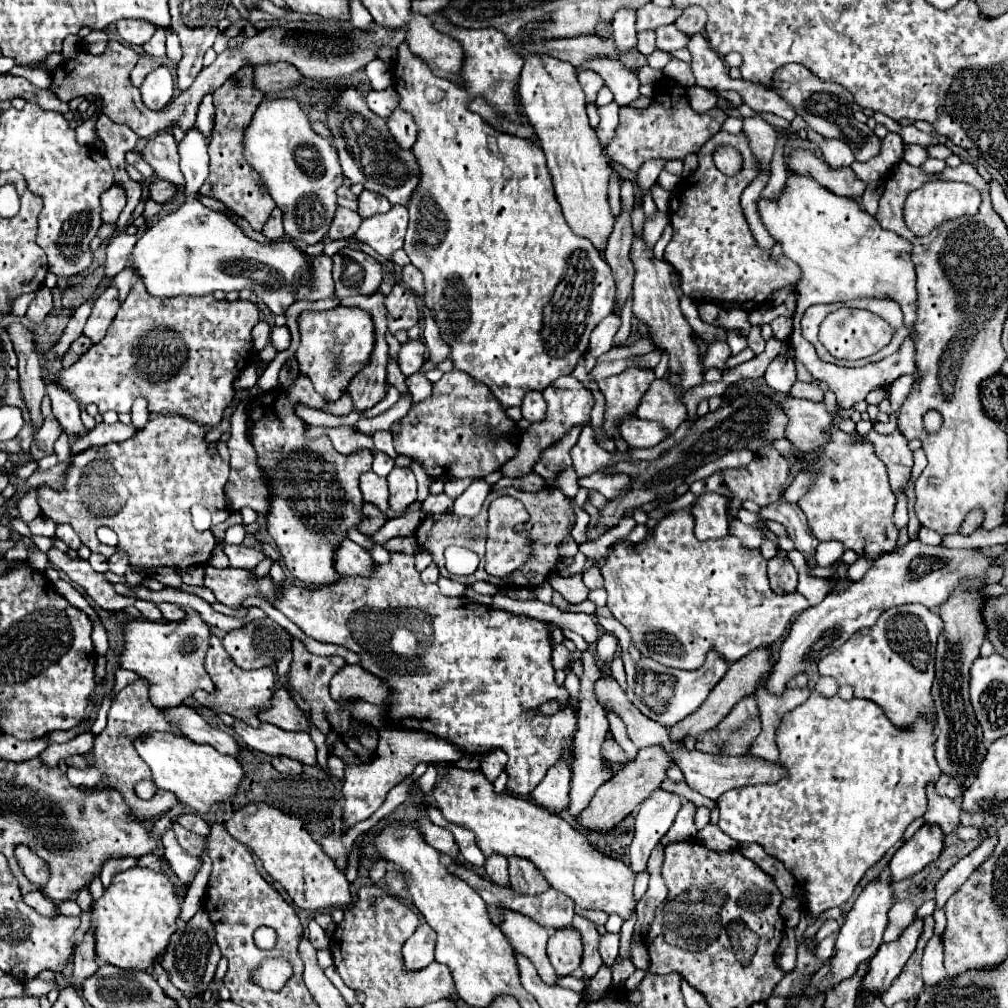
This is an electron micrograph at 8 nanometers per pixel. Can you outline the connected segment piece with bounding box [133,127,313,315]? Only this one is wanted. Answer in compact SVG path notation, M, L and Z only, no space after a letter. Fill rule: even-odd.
M191 127L179 143L181 173L185 175L185 203L151 225L133 249L133 267L155 297L209 295L213 291L251 289L275 313L285 313L297 301L299 287L313 281L311 257L297 249L289 239L259 243L247 237L227 215L213 211L197 201L197 189L207 179L207 137ZM297 273L301 273L297 281Z

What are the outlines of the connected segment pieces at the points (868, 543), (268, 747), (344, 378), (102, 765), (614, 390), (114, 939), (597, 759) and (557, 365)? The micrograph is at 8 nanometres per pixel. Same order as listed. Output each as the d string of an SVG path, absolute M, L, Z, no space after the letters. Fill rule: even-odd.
M789 397L781 405L789 417L787 439L801 453L825 447L817 463L807 463L807 467L819 471L819 481L815 481L807 495L803 495L797 503L805 513L813 535L819 541L837 539L845 545L845 549L857 551L859 557L877 559L881 553L893 551L899 535L899 529L893 523L895 495L889 485L887 469L883 461L877 459L873 445L857 439L857 433L841 433L823 403Z
M243 721L235 723L235 731L251 749L271 757L287 755L305 765L317 765L317 747L305 731L285 731L271 723L261 723L261 727L253 729Z
M335 307L331 311L307 313L299 317L301 345L295 353L299 371L313 381L313 387L325 399L337 401L341 391L349 385L351 377L363 369L373 349L373 321L371 315L359 307Z
M137 679L135 683L127 685L125 689L121 689L115 699L113 699L113 705L109 709L109 717L107 717L107 727L103 729L103 733L97 735L95 739L95 745L91 749L91 755L95 759L95 763L89 763L85 759L85 755L73 755L69 757L65 763L69 767L77 767L77 769L99 769L103 773L103 781L99 787L81 787L83 791L87 793L95 793L95 791L101 791L105 787L113 787L117 789L125 803L131 807L131 815L139 821L147 821L147 819L153 819L153 817L159 817L163 813L167 813L171 807L177 805L177 797L171 793L171 791L163 791L163 789L157 789L155 795L149 799L149 801L143 801L137 797L135 793L135 785L141 783L141 781L151 781L151 769L147 765L143 765L143 761L139 759L137 751L135 751L135 739L141 735L141 733L149 733L149 731L169 731L169 733L175 733L175 735L181 735L181 729L177 725L173 725L167 717L165 717L165 711L155 707L149 699L149 683L145 679Z
M635 361L623 373L599 381L599 389L607 399L603 429L609 439L613 439L615 427L619 427L621 417L635 411L641 395L649 389L653 381L653 369L639 367Z
M131 867L123 873L117 873L111 885L105 889L103 897L95 899L91 905L91 931L95 935L95 951L97 955L115 967L145 971L155 957L163 953L169 937L175 933L175 921L179 917L179 899L175 897L175 887L169 877L161 871L151 871L147 867Z
M587 649L581 657L583 663L583 677L581 677L581 695L579 695L579 713L577 713L577 731L573 739L573 759L571 759L571 791L569 791L569 807L567 813L571 817L579 817L579 813L589 805L595 791L619 769L619 765L609 765L601 753L601 747L605 743L605 735L609 733L609 721L605 717L603 707L595 701L595 695L591 693L591 685L595 683L595 677L599 677L599 661L595 659L593 651Z
M435 15L433 19L433 27L437 31L449 33L451 37L455 37L455 41L461 45L465 59L463 59L463 67L459 71L459 81L449 81L449 79L441 79L435 77L431 73L431 69L427 67L427 63L415 55L407 43L401 43L397 47L397 57L393 63L393 77L395 77L395 91L401 97L401 109L413 115L413 121L417 125L417 141L413 145L413 155L417 159L419 165L419 185L413 191L407 209L409 209L409 229L407 229L407 237L405 237L405 253L409 255L411 263L423 273L425 277L425 301L427 307L431 307L431 313L435 315L435 321L441 329L441 337L451 345L451 359L455 361L455 369L469 373L471 377L475 377L477 381L485 383L491 393L497 397L497 401L503 405L503 409L513 407L513 405L521 405L523 393L527 393L529 389L537 389L543 391L551 381L555 381L561 375L569 375L573 371L573 367L577 365L577 361L585 355L587 351L587 343L589 343L589 335L595 329L595 325L599 321L603 321L609 313L613 313L613 303L615 303L615 281L611 275L609 265L601 259L599 251L591 245L591 241L587 241L585 237L579 237L575 233L571 233L571 227L567 225L561 205L555 197L553 185L551 185L551 177L548 175L546 158L539 147L539 143L511 135L511 133L503 133L499 129L495 129L493 125L489 125L485 119L481 119L477 113L469 111L469 103L475 97L483 97L491 107L495 107L497 113L507 115L509 121L519 119L519 99L517 99L517 79L523 67L523 59L521 55L515 53L513 43L507 39L507 35L503 35L497 29L461 29L457 25L451 25L451 21L447 21L447 17L443 15Z

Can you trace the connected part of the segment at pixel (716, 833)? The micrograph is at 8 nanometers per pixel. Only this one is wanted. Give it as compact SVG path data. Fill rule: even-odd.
M707 825L707 829L697 833L697 839L713 851L737 851L739 849L739 843L731 839L729 835L725 835L721 829L717 829L717 825Z

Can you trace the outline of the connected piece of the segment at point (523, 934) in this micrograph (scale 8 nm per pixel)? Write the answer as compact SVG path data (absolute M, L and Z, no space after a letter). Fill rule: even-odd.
M503 909L501 917L503 917L501 931L507 937L507 941L511 943L511 947L515 949L515 953L527 957L535 965L539 977L545 983L553 985L557 975L545 953L547 939L549 939L547 929L541 927L539 923L535 923L531 917L511 911L511 909Z

